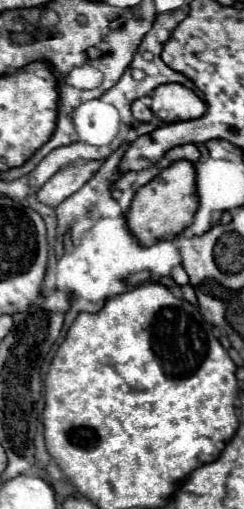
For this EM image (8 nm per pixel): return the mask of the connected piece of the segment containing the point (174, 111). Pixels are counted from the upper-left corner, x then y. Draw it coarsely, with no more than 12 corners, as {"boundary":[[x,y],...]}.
{"boundary":[[179,83],[157,87],[151,111],[163,123],[197,119],[207,105]]}

